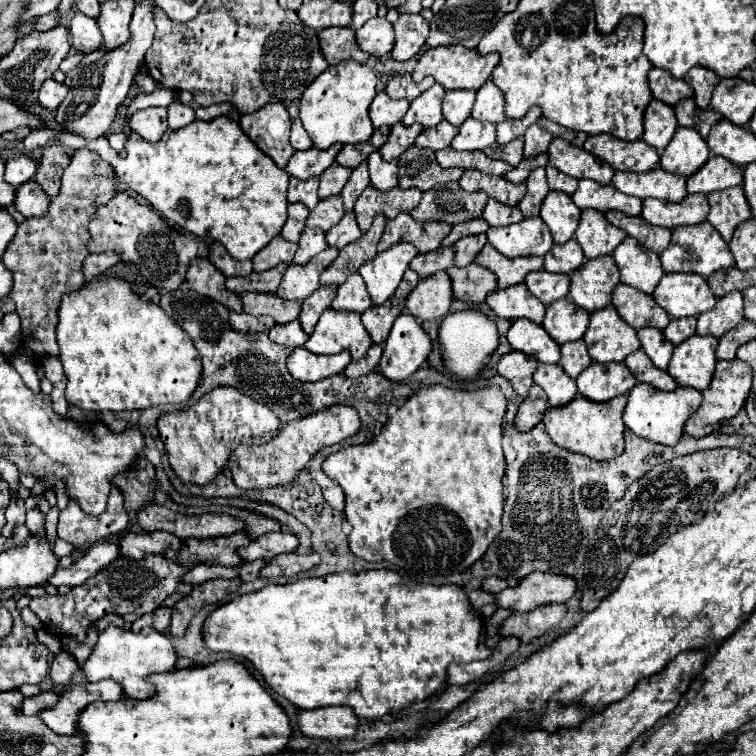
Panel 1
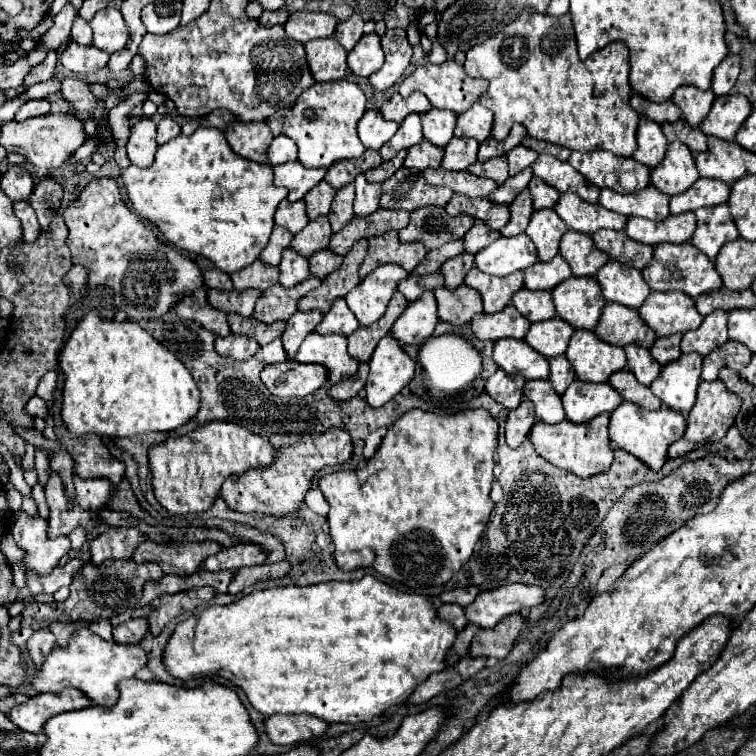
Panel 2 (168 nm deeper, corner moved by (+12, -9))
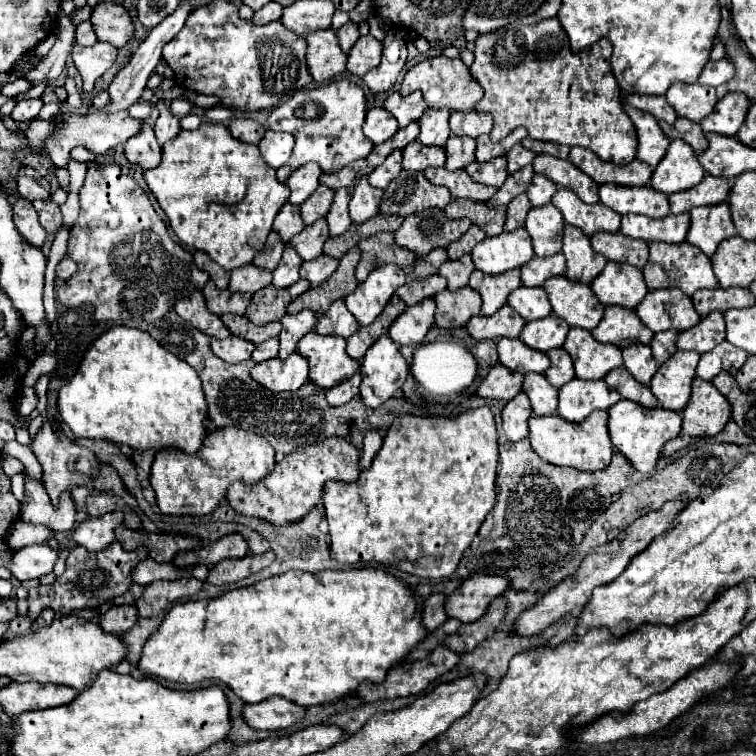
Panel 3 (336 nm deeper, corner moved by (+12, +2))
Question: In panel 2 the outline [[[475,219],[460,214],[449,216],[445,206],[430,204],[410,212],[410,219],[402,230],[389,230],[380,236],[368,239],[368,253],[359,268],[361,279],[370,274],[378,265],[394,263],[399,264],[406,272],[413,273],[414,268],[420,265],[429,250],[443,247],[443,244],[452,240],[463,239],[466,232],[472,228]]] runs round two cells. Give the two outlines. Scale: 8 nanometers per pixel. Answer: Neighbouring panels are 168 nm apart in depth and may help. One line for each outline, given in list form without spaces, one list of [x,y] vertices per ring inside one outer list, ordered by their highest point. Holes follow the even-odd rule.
[[[430,204],[410,212],[407,226],[399,231],[399,240],[420,241],[427,251],[435,250],[452,240],[463,239],[474,222],[473,217],[449,216],[445,206]]]
[[[389,230],[380,236],[368,239],[368,253],[359,268],[361,279],[378,265],[399,264],[406,272],[413,273],[428,251],[420,241],[404,243],[399,240],[399,231]]]

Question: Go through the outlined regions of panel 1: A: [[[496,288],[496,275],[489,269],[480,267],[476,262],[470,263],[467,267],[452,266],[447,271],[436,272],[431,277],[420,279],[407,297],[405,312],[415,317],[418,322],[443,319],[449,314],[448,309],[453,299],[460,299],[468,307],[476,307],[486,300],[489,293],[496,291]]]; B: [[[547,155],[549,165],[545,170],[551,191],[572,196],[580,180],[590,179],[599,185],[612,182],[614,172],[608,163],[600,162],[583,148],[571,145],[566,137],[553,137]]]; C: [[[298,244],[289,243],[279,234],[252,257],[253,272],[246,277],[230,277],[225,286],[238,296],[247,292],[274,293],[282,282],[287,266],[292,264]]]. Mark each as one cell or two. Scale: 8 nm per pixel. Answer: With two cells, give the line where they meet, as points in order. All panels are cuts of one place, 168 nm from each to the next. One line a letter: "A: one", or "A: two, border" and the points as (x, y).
A: two, border (446, 271), (451, 281), (453, 298)
B: two, border (549, 164), (564, 173), (578, 182)
C: two, border (287, 265), (284, 262), (280, 262), (267, 270), (253, 272)

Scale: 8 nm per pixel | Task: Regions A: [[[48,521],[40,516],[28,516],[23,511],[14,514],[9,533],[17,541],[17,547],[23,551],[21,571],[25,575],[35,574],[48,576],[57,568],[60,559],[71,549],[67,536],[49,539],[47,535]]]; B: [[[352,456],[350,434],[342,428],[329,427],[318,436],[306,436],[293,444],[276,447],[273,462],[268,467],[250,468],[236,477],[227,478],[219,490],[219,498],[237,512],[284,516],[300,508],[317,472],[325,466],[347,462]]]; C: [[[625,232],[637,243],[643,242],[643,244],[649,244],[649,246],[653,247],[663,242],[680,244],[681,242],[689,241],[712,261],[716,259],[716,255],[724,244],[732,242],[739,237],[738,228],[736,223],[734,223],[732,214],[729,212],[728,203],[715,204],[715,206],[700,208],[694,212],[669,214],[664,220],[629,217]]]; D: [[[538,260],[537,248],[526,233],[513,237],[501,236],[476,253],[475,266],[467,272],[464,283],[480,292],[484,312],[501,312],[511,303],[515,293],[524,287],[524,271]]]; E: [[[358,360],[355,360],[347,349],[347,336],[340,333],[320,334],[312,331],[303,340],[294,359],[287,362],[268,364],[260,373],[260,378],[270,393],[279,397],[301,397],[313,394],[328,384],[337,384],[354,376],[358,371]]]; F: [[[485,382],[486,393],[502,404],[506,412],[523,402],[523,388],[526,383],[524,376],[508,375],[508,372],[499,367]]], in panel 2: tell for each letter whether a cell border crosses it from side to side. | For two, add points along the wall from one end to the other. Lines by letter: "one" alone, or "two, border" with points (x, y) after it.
A: one
B: one
C: two, border (694, 212), (696, 225), (689, 240)
D: two, border (475, 264), (481, 271), (490, 275), (502, 276), (517, 270), (523, 271)
E: two, border (292, 359), (300, 362), (321, 364), (328, 371), (329, 383)
F: one

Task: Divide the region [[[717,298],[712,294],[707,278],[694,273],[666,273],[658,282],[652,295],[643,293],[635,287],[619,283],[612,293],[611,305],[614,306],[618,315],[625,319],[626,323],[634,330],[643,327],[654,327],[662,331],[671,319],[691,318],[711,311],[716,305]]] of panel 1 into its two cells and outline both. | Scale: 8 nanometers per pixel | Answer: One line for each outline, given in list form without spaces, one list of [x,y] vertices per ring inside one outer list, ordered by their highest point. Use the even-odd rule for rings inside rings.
[[[664,272],[652,298],[671,319],[698,318],[711,311],[717,302],[707,278],[694,273]]]
[[[624,283],[614,288],[611,305],[634,330],[654,327],[662,331],[671,321],[671,317],[654,301],[652,295]]]

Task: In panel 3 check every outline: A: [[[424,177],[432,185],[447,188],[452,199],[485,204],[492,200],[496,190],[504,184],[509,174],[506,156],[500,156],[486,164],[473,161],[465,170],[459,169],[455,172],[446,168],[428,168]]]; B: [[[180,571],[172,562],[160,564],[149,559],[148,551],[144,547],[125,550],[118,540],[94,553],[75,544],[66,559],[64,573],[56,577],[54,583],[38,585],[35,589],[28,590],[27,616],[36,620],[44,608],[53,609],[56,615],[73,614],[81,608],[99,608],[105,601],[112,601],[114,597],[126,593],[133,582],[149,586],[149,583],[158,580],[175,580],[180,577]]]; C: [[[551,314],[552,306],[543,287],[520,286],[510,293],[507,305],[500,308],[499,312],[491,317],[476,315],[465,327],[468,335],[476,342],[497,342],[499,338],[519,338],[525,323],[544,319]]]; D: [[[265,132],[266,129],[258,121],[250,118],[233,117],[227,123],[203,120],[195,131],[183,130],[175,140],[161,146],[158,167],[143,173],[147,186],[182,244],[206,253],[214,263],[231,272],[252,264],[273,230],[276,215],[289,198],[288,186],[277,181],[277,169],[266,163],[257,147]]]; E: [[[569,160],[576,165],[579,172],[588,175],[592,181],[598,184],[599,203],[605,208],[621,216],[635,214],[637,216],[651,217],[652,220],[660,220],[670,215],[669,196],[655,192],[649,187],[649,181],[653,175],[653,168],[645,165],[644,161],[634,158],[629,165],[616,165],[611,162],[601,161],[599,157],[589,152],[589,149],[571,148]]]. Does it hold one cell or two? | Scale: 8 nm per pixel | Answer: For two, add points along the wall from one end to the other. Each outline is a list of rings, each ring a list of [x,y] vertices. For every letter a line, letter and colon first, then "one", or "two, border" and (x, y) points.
A: two, border (465, 169), (465, 172), (472, 179), (496, 189)
B: two, border (147, 558), (141, 560), (131, 570), (130, 577), (132, 582)
C: two, border (507, 305), (509, 304), (527, 321)
D: two, border (226, 123), (226, 128), (236, 139), (257, 145)
E: two, border (598, 185), (614, 183), (625, 187), (648, 186)

